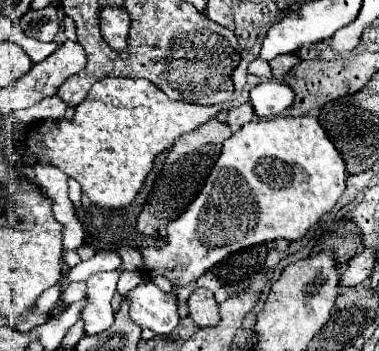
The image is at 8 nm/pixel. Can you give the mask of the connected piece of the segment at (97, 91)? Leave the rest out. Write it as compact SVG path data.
M103 78L93 84L71 120L33 122L27 148L33 158L45 160L75 178L95 206L118 210L133 202L153 168L153 160L169 150L175 138L209 122L219 110L221 106L175 102L143 78Z

